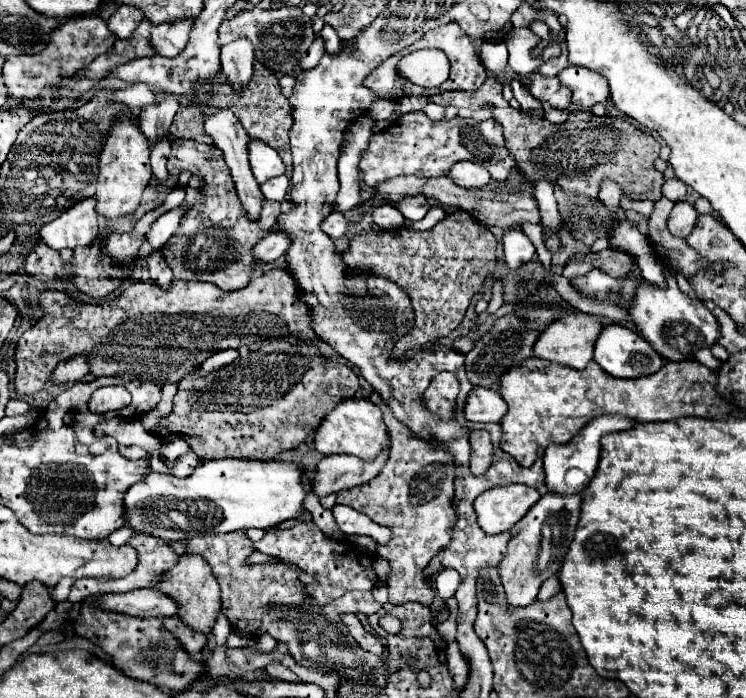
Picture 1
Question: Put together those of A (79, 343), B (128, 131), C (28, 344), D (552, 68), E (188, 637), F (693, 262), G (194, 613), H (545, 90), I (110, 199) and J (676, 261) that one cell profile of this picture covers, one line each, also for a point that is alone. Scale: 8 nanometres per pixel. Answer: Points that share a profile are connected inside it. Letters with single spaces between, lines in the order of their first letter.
A C
B I
D
E
F J
G
H

